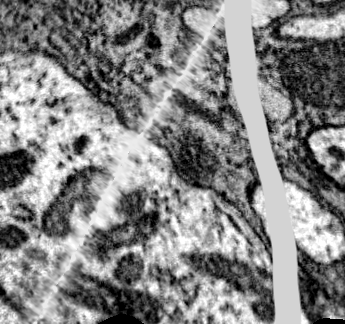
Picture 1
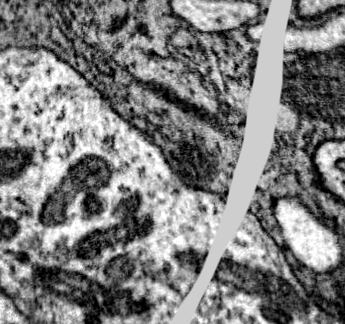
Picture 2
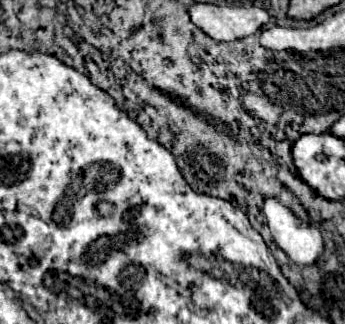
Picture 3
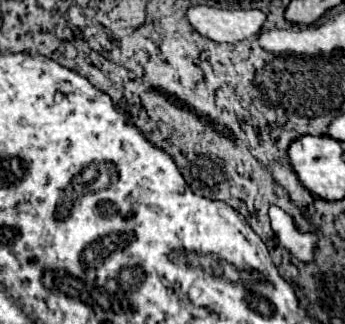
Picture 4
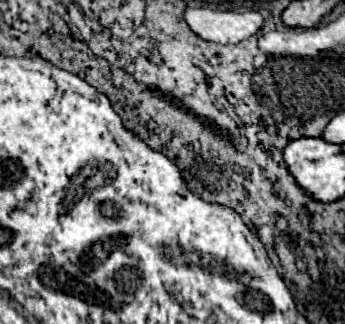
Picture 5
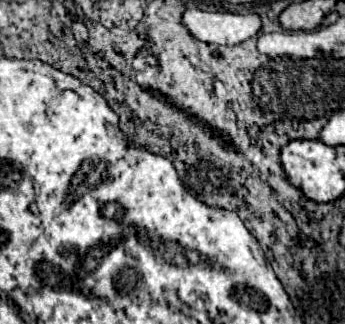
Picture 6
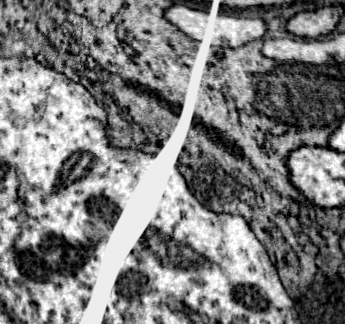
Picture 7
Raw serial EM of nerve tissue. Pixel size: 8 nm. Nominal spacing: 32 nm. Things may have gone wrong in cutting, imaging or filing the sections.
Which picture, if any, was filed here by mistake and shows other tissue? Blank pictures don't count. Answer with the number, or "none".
none

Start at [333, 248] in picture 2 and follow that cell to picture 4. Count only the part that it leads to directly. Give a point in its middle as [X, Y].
[303, 245]

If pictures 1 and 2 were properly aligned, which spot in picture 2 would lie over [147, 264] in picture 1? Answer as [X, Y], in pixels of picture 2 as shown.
[141, 262]

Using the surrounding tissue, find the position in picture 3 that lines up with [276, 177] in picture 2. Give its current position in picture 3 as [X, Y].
[261, 171]

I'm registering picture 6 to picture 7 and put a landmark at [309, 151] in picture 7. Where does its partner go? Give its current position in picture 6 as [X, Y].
[297, 146]

